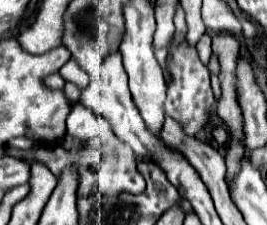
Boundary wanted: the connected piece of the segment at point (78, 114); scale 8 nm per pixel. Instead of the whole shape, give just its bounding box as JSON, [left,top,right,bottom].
[66,105,113,140]

